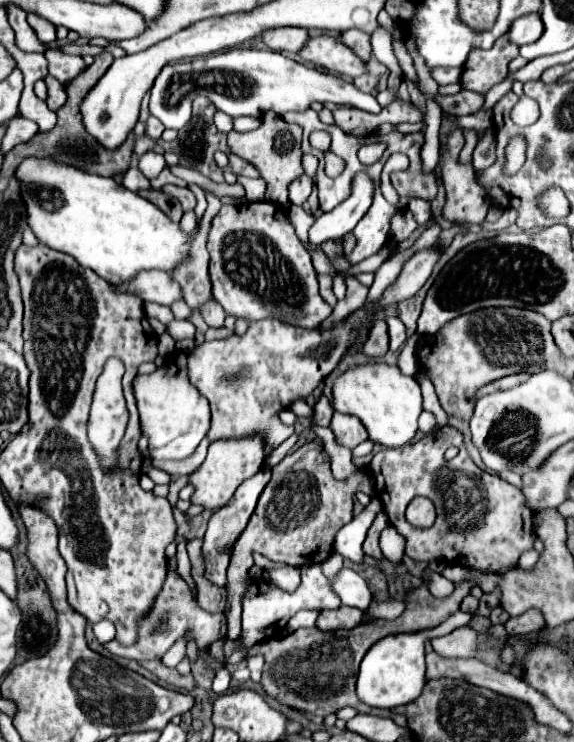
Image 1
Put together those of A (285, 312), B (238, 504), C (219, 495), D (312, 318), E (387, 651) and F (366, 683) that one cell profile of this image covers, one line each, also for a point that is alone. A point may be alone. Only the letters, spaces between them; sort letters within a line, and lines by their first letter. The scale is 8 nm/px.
A D
B
C
E F

